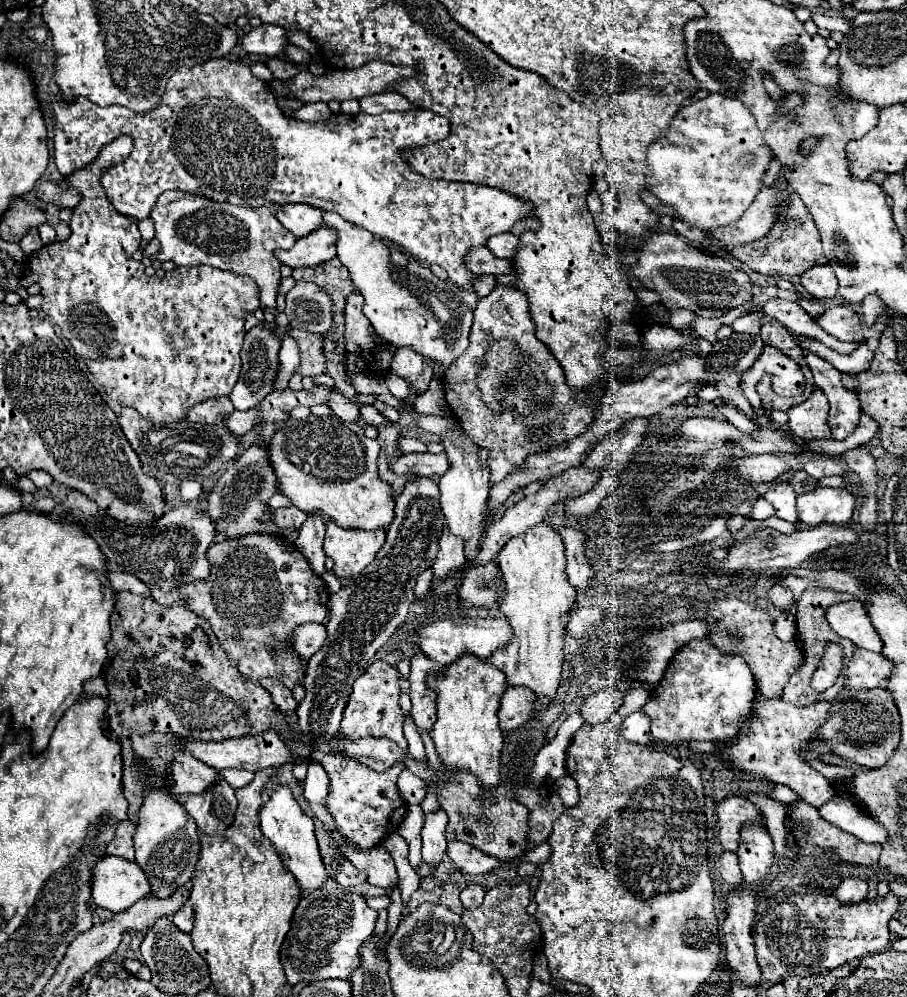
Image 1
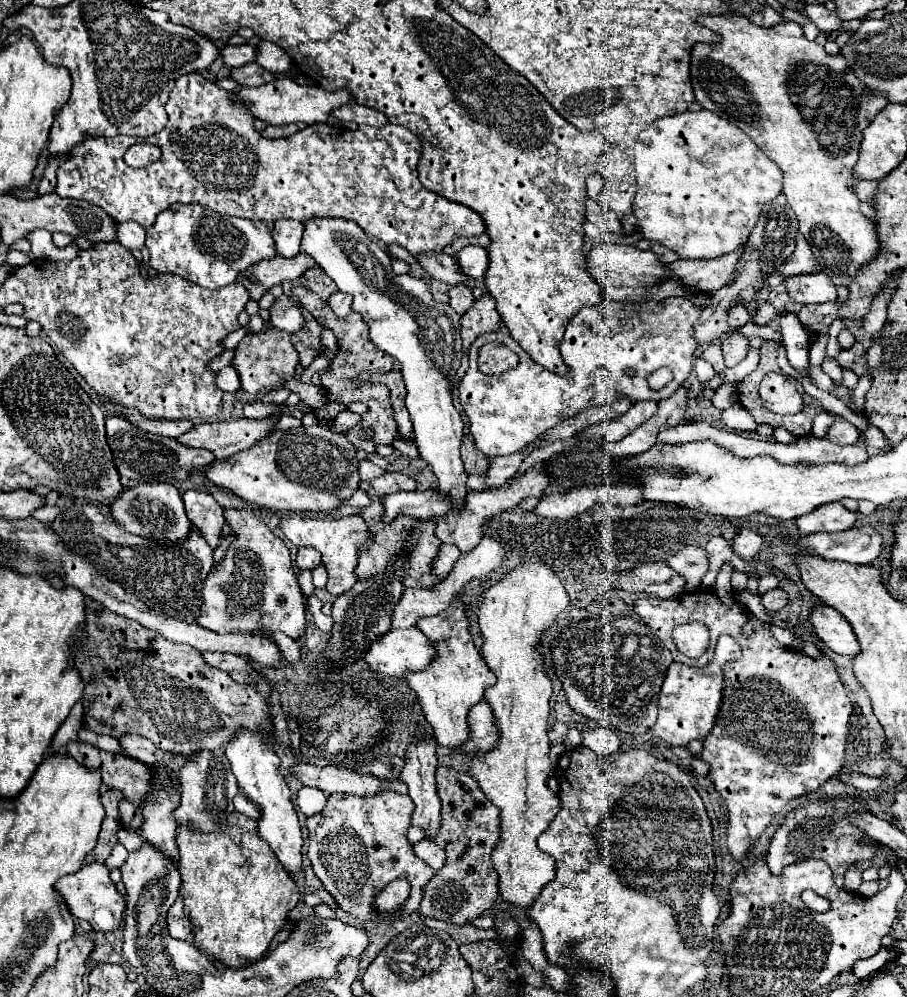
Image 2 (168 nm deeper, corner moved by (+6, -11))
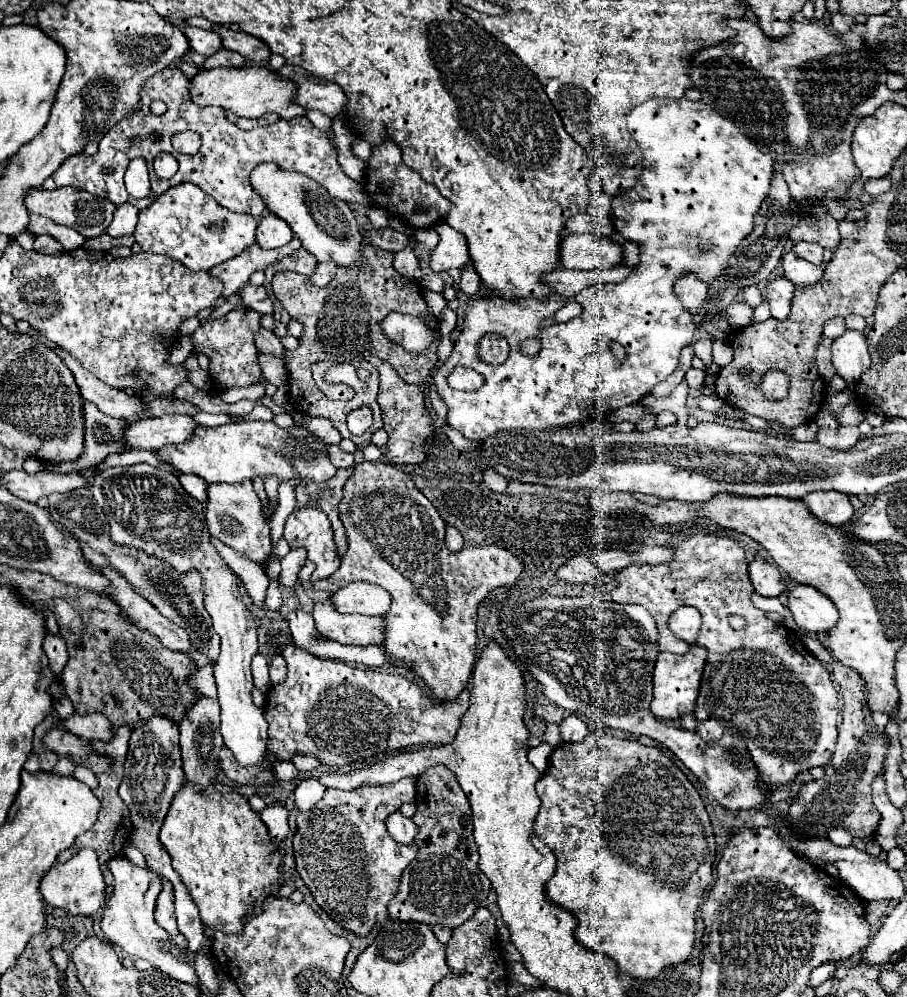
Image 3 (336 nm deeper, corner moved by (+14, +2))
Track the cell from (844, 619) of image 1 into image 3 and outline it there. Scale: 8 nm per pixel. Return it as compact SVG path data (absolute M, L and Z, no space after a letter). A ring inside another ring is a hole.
M796 586L788 594L788 608L796 624L806 632L828 632L838 622L838 612L828 596L814 586Z

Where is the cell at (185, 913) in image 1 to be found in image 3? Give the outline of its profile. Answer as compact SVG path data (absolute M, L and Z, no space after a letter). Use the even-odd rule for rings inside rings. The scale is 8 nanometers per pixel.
M162 878L162 892L158 894L156 900L156 922L170 934L178 934L176 928L176 914L174 914L174 892L170 880Z

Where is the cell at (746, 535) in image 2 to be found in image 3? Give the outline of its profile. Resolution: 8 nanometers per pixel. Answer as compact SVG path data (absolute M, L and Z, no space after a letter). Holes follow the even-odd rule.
M696 534L688 540L672 544L674 558L666 564L630 564L616 572L618 586L612 590L612 600L616 604L640 604L644 606L658 628L658 650L684 654L688 644L678 644L678 638L668 628L668 618L680 606L694 606L702 614L702 628L698 634L698 646L708 650L708 664L702 674L700 696L696 700L694 716L698 720L696 732L702 740L714 742L724 734L740 736L762 776L762 780L776 788L794 780L798 774L824 766L836 746L838 736L838 692L830 680L830 672L822 662L806 650L804 642L782 624L772 622L766 612L754 608L750 596L754 586L748 578L748 562L744 550L732 538L718 538L712 534ZM730 616L742 616L746 620L744 630L734 630L728 622Z

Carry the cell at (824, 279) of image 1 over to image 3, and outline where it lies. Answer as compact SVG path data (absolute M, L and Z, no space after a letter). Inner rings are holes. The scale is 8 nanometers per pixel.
M794 252L784 254L782 258L782 268L784 268L784 276L794 282L796 286L810 286L816 284L822 278L824 268L818 268L806 260L802 260L800 256L796 256Z

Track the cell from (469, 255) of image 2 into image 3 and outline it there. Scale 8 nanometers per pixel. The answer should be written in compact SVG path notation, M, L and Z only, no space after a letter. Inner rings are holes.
M446 222L436 224L434 229L440 236L440 242L430 256L430 268L434 272L462 268L470 260L466 240L460 236L460 232L454 232Z

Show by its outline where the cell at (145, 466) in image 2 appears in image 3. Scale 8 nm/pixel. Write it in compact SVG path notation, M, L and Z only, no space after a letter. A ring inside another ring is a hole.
M84 402L84 452L74 462L62 462L58 466L48 466L48 472L82 472L90 466L100 464L112 452L124 452L122 432L126 424L122 420L110 418L100 412L94 404Z

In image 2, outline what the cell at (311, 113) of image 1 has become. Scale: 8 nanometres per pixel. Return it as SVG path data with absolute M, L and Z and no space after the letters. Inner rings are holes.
M268 125L262 135L270 137L270 139L278 139L278 137L288 137L300 129L304 129L306 125Z

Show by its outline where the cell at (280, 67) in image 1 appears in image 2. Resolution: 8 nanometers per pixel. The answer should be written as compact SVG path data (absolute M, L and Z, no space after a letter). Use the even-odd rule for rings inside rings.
M250 63L250 65L242 65L238 69L232 69L232 79L236 79L238 83L246 85L246 87L258 87L258 85L266 85L268 81L274 81L276 75L262 69L258 63Z

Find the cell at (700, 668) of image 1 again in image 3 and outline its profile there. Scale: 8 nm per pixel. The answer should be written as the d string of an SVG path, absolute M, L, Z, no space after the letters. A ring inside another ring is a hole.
M692 644L690 650L686 654L682 654L682 656L670 654L670 652L660 652L656 656L654 698L652 698L652 704L650 704L652 714L656 718L674 720L674 718L680 718L684 714L694 712L694 704L696 704L696 698L698 698L704 664L706 664L706 648L696 646L696 644Z

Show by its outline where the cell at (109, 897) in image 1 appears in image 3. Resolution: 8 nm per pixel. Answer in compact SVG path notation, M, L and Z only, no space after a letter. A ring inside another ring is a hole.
M90 848L80 850L64 864L54 864L40 880L40 894L46 904L64 908L70 914L90 916L104 906L104 878L98 866L98 854Z

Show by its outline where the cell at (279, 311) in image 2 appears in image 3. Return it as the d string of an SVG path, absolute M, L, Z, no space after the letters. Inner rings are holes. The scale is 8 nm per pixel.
M244 284L240 290L238 290L240 298L242 298L242 304L250 310L256 310L260 314L272 314L274 306L272 306L272 300L268 298L264 286L252 286L252 284Z

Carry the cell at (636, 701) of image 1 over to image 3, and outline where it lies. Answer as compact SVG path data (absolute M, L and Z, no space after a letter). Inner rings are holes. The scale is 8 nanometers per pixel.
M596 734L596 740L588 738L580 744L562 744L558 748L554 748L552 758L550 758L550 768L536 782L536 792L542 800L542 806L540 806L534 830L548 846L554 848L554 854L558 860L554 876L546 882L546 894L548 894L550 902L570 910L576 916L578 926L576 926L574 938L578 938L578 942L582 946L590 946L592 950L600 950L600 952L608 954L610 958L614 958L614 962L618 964L618 968L622 972L628 972L628 974L632 974L636 978L644 978L644 980L656 978L668 966L682 964L682 962L690 960L692 950L694 950L694 932L696 932L694 918L696 918L698 906L704 902L706 888L710 888L710 884L712 884L712 864L716 858L716 844L714 844L712 824L708 820L708 812L704 808L702 798L698 796L696 788L690 784L686 774L672 762L672 758L666 756L658 748L642 746L634 740Z

